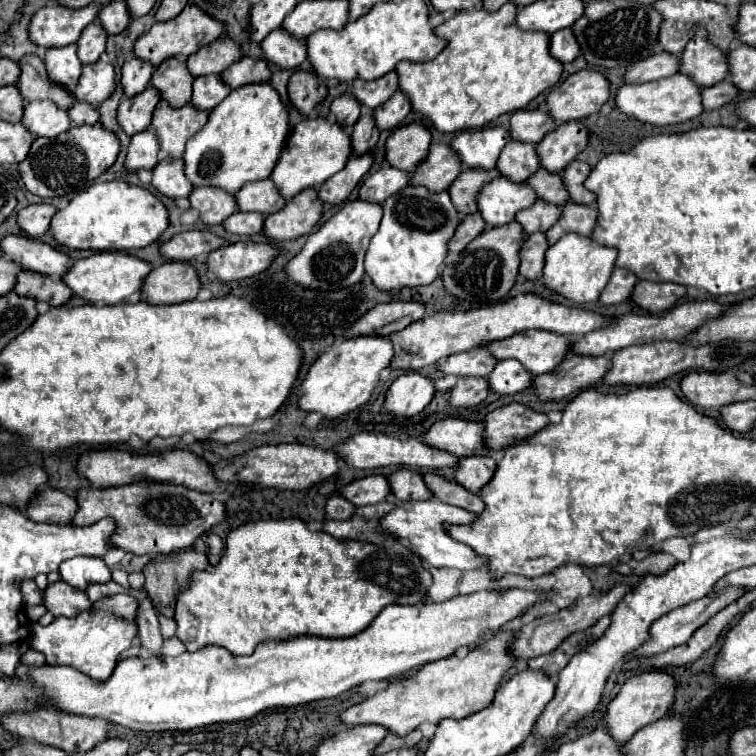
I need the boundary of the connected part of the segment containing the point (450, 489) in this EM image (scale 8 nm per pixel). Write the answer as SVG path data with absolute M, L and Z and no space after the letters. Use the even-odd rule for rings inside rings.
M428 472L428 474L424 474L424 482L440 502L460 506L460 508L464 508L468 512L474 512L474 514L480 514L486 508L480 494L474 494L474 492L466 490L464 486L460 486L458 482L450 482L440 474Z

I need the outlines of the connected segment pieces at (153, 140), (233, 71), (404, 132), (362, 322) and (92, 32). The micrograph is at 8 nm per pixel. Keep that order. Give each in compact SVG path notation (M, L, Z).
M144 130L130 138L124 166L126 170L152 170L158 164L158 138L152 130Z
M242 58L234 62L228 70L224 70L222 80L230 88L240 88L246 84L262 84L270 80L270 70L264 60L254 60L254 58Z
M422 122L396 128L386 140L386 160L402 172L414 172L426 160L430 148L430 132Z
M386 302L374 306L368 314L360 316L352 326L352 336L364 336L364 334L378 334L388 336L392 332L398 332L406 328L410 322L422 318L426 314L426 308L420 302Z
M94 20L90 26L86 26L86 30L82 32L82 38L76 42L80 62L82 64L96 62L106 48L106 38L108 38L108 34L104 32L104 28L100 26L98 20Z

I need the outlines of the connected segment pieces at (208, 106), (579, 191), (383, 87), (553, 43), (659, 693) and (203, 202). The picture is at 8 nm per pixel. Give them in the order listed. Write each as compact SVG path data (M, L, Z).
M200 76L192 84L192 106L196 110L212 110L218 106L232 90L226 88L226 84L220 80L220 76Z
M574 160L574 162L570 162L564 168L562 178L564 178L564 186L566 186L572 202L586 204L586 206L594 206L596 196L584 188L584 180L586 180L588 174L590 174L590 166L586 162Z
M396 72L386 74L386 78L378 78L378 82L354 82L352 84L352 96L366 108L374 110L376 106L384 104L394 92L398 90L398 78Z
M570 28L558 30L550 36L550 56L554 56L558 62L562 62L562 64L572 62L578 56L578 52L580 52L580 48L578 48L578 42Z
M652 670L652 672L632 674L620 688L618 696L608 704L602 728L616 740L616 744L624 744L640 728L644 728L668 714L668 710L674 702L674 692L676 692L676 682L666 672Z
M194 188L188 200L190 200L190 208L200 214L200 220L206 226L218 226L230 214L236 212L234 196L218 188Z

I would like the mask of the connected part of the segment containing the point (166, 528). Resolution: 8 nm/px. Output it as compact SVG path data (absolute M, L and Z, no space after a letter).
M136 482L126 486L110 486L110 488L80 488L76 492L78 512L72 524L88 526L98 522L100 518L114 518L118 524L112 542L116 548L128 550L132 554L172 554L178 550L186 550L194 544L196 538L210 532L212 526L226 522L226 504L212 498L210 494L202 494L176 484L158 484L158 482Z

